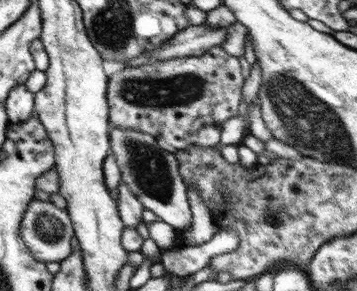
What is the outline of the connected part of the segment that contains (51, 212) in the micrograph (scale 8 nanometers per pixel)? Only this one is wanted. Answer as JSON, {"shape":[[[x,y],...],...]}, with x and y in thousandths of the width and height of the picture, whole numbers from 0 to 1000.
{"shape":[[[90,684],[59,763],[56,811],[106,897],[171,900],[185,890],[204,866],[196,845],[204,808],[202,759],[185,718],[162,718],[143,691]]]}

